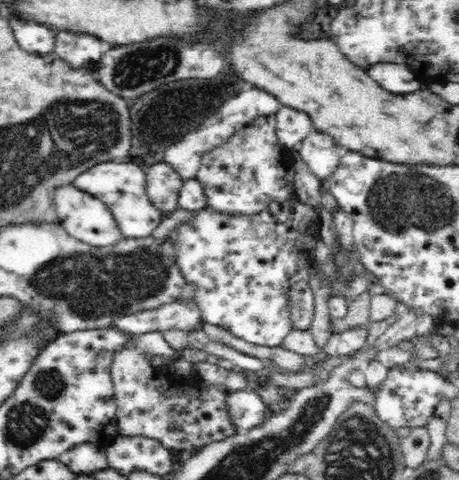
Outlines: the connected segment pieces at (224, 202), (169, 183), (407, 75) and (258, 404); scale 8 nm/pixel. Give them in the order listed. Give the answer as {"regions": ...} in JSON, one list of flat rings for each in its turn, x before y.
{"regions":[[[268,114,259,117,251,126,243,127,225,145,206,154,195,180,202,185,206,202,214,210,250,214,261,211,270,201,290,199,295,194,294,175,291,155,275,133,274,114]],[[164,161,152,164,145,170,146,197,152,206,163,213,177,208,178,192,183,186,183,178]],[[377,65,368,72,372,79,385,87,392,95,413,94,423,88,417,76,405,65]],[[246,389,227,391,223,396,223,404,230,424,238,431,259,425,270,415,268,406,261,401,260,396]]]}

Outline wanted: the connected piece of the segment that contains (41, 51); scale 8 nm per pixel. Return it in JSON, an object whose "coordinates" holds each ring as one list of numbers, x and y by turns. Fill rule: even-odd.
{"coordinates":[[14,20,9,22,9,25,22,50,40,57,55,51,56,36,52,36,52,32,46,30,44,26,38,24,34,26,30,22,14,22]]}

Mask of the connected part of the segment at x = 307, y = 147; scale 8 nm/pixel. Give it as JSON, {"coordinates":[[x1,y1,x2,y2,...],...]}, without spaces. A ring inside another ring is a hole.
{"coordinates":[[315,130,294,145,320,181,328,180,345,151,329,134]]}

